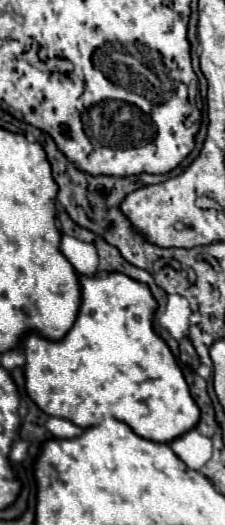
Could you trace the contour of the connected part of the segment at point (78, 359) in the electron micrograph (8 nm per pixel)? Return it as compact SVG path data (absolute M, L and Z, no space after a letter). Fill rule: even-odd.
M108 273L96 277L80 275L82 305L74 327L62 341L46 341L30 333L22 341L26 353L26 391L32 401L52 417L68 419L74 425L88 429L98 427L106 419L126 421L134 433L158 443L172 443L184 433L192 431L200 421L200 409L190 395L190 387L178 367L166 341L154 331L154 313L158 309L150 289L122 273Z

